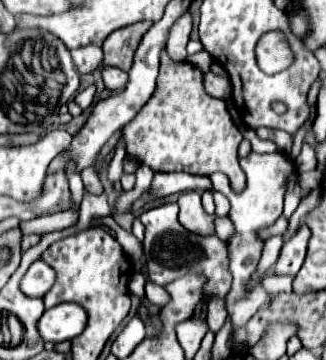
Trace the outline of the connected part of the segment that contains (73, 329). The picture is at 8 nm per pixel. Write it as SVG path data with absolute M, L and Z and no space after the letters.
M57 304L39 318L39 334L45 342L63 342L79 336L87 326L87 312L79 304Z

